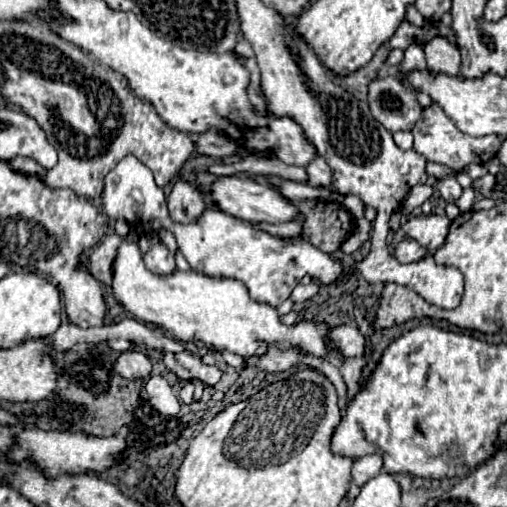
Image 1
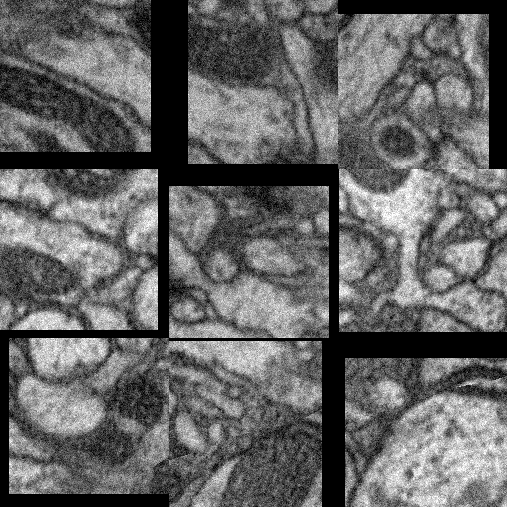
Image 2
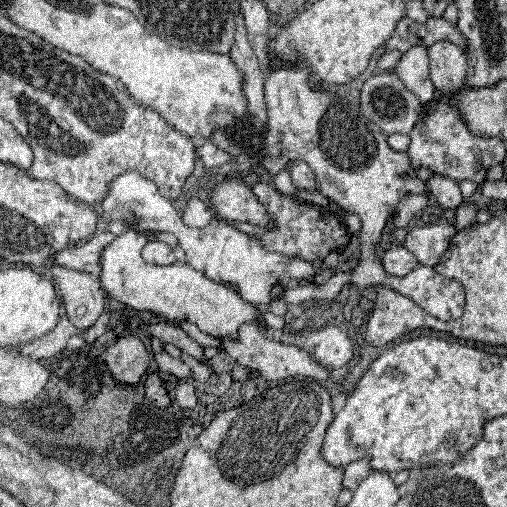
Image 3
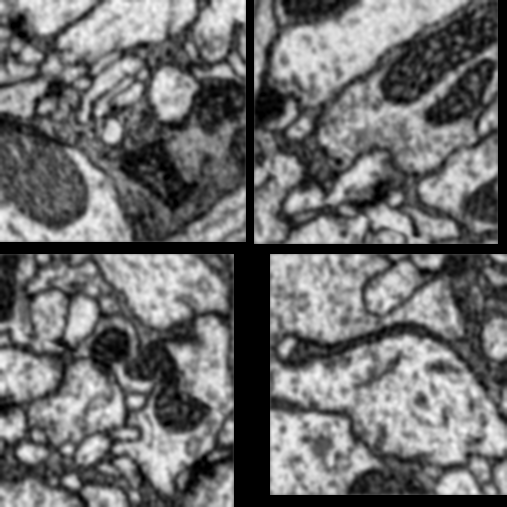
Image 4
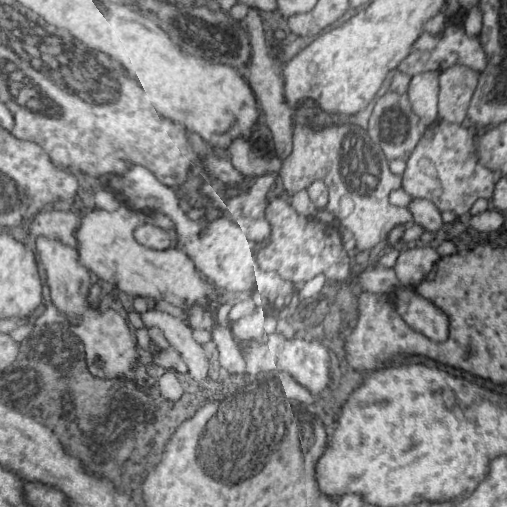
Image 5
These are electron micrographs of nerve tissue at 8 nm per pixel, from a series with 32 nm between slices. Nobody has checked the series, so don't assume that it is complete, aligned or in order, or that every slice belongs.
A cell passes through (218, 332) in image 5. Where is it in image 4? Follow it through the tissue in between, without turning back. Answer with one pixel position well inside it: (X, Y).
(50, 103)

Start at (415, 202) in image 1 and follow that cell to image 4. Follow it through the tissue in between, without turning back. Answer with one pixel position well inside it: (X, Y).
(130, 471)

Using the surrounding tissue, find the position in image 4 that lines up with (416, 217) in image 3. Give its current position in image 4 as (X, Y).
(118, 476)

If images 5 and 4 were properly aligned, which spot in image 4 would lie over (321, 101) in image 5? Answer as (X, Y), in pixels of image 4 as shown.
(194, 320)

